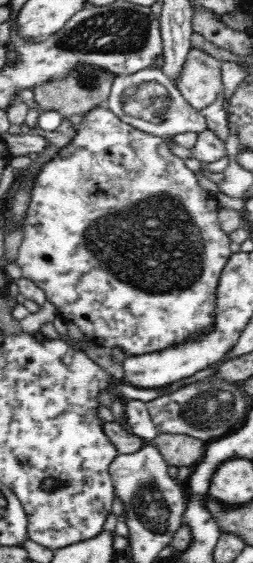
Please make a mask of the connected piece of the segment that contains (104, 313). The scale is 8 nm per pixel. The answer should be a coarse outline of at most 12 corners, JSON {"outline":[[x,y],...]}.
{"outline":[[106,105],[43,165],[16,259],[126,357],[215,329],[230,238]]}

